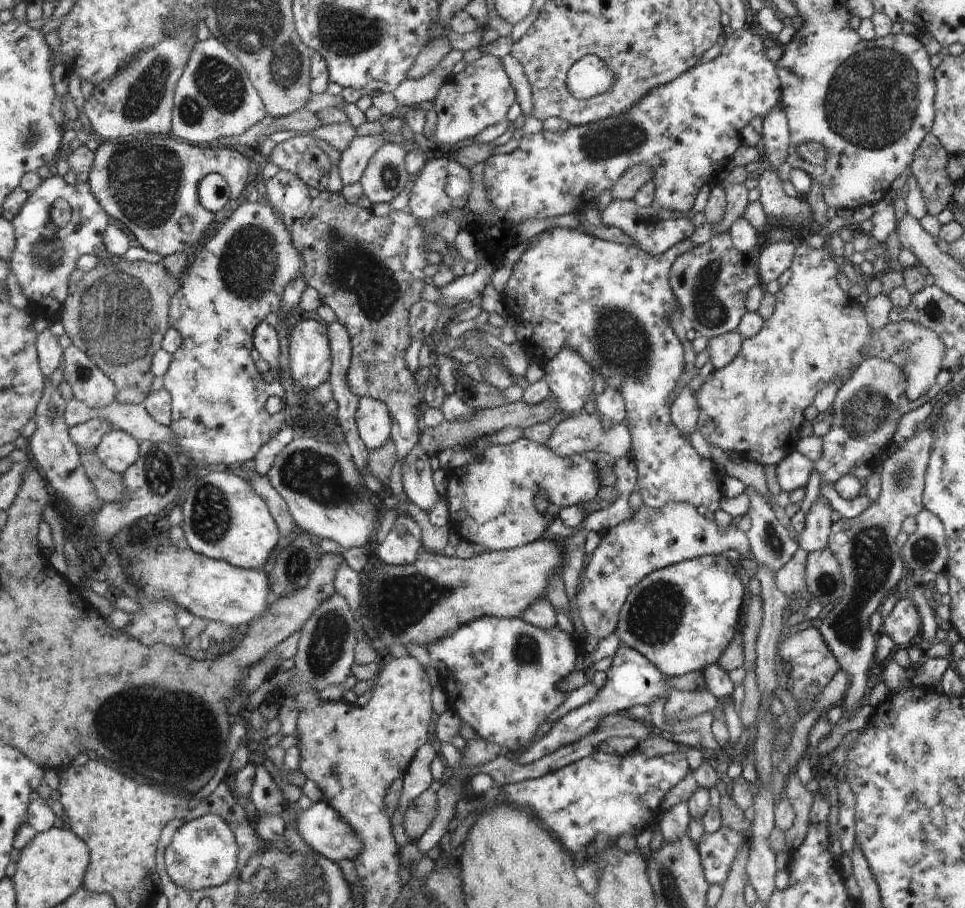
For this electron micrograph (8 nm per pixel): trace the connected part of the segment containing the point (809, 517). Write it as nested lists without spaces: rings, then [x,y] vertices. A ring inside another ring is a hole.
[[[816,499],[810,512],[805,515],[805,529],[799,533],[798,544],[807,554],[827,547],[831,526],[834,524],[830,519],[832,511],[830,503]]]

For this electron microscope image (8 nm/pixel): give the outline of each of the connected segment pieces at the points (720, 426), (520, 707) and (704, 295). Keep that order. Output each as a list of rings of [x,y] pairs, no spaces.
[[[800,241],[796,245],[795,257],[791,264],[792,277],[788,281],[787,285],[780,287],[780,290],[775,294],[776,304],[774,314],[770,318],[764,321],[763,327],[753,337],[743,339],[738,354],[721,369],[712,371],[705,377],[704,383],[698,389],[694,390],[694,394],[699,404],[699,417],[697,418],[696,429],[706,440],[708,440],[711,446],[716,446],[724,452],[737,452],[745,461],[754,461],[755,463],[765,464],[777,464],[791,452],[797,450],[798,441],[801,439],[800,431],[804,422],[804,409],[807,406],[813,404],[814,397],[828,384],[832,383],[836,378],[844,376],[844,378],[850,378],[854,370],[858,368],[868,357],[872,355],[878,359],[893,362],[896,366],[899,366],[904,374],[907,376],[907,397],[911,401],[915,401],[923,394],[930,391],[936,384],[938,373],[941,371],[941,364],[944,360],[946,346],[942,342],[942,339],[936,334],[936,331],[922,326],[919,322],[914,321],[900,321],[899,323],[886,323],[882,328],[873,331],[869,322],[867,321],[866,311],[860,306],[856,299],[851,299],[836,281],[836,274],[838,274],[838,268],[836,268],[837,261],[834,260],[834,256],[828,246],[820,249],[809,248],[806,242]]]
[[[485,616],[458,627],[451,635],[426,648],[440,675],[440,686],[447,694],[450,710],[470,724],[485,741],[514,752],[524,750],[534,741],[538,726],[568,698],[569,693],[560,690],[558,684],[576,668],[576,657],[583,654],[581,638],[582,633],[569,635],[558,624],[547,631],[521,617]]]
[[[728,232],[713,236],[706,243],[694,245],[677,256],[670,267],[669,283],[686,326],[707,339],[737,330],[747,311],[747,292],[761,284],[756,260],[750,253],[740,252]]]

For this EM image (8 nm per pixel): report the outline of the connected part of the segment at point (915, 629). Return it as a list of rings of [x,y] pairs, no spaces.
[[[900,599],[892,612],[883,619],[882,634],[888,635],[896,648],[907,648],[921,634],[921,619],[911,599]]]

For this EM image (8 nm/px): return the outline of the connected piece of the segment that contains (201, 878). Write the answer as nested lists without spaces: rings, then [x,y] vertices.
[[[208,813],[176,829],[164,851],[165,869],[175,885],[189,891],[217,887],[237,872],[237,847],[234,832],[223,818]]]

